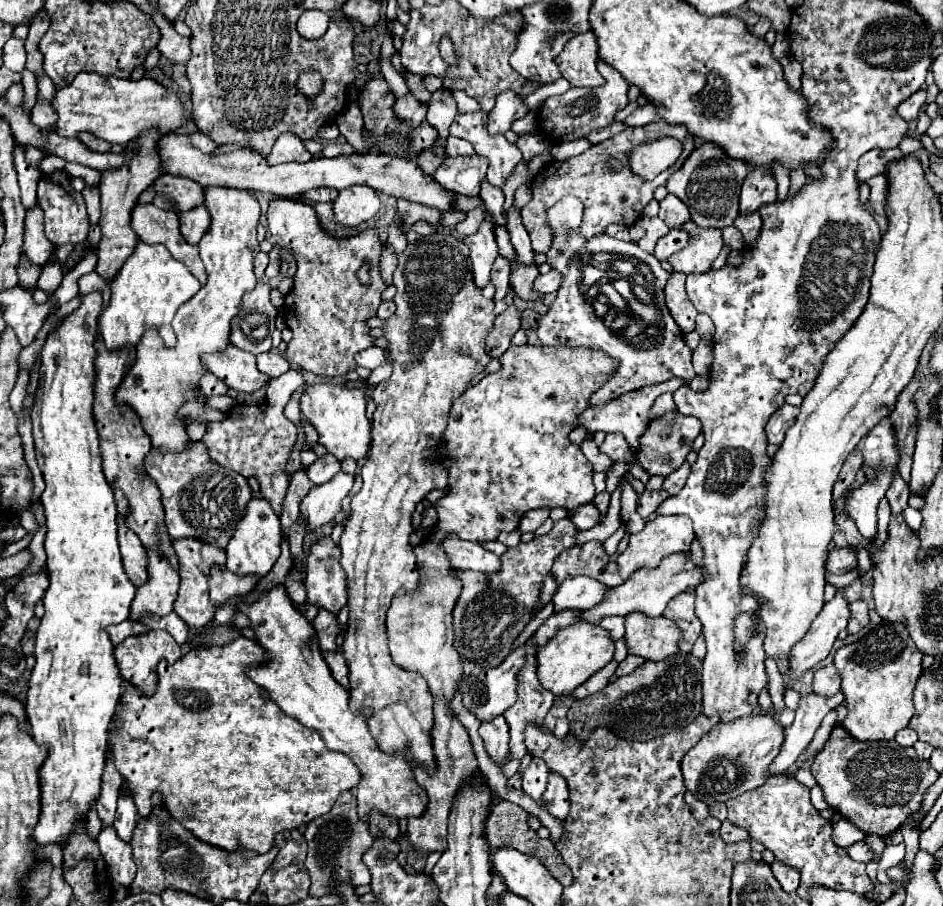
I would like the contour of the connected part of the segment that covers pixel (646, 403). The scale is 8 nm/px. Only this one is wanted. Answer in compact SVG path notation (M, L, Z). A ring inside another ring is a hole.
M670 379L670 381L664 381L660 385L652 385L652 387L644 387L644 389L638 389L638 391L630 391L626 395L620 395L618 399L608 401L600 407L588 407L578 415L578 427L584 427L588 433L598 433L598 431L622 433L626 437L626 441L630 443L630 449L636 451L638 437L648 427L648 423L646 423L648 421L648 409L652 409L654 399L662 393L674 393L680 385L682 385L680 379Z

